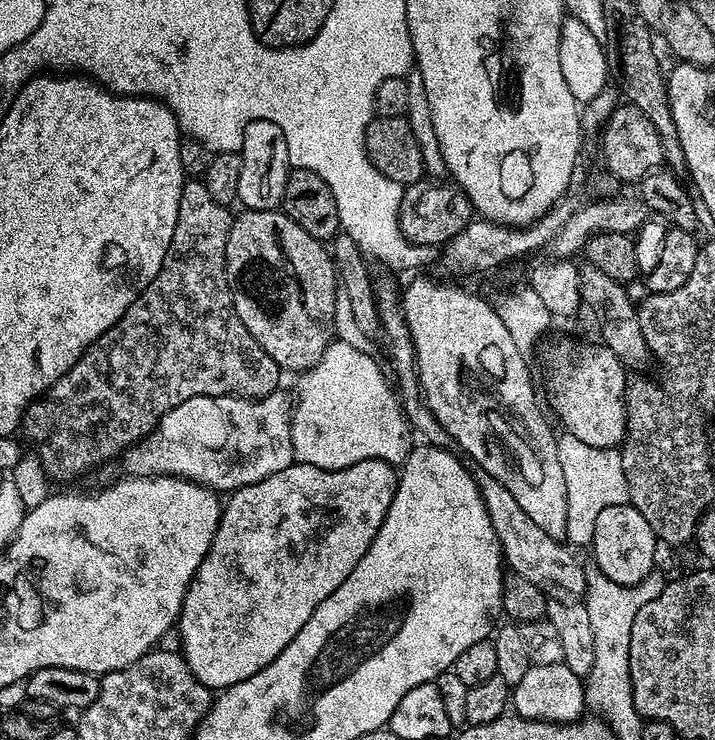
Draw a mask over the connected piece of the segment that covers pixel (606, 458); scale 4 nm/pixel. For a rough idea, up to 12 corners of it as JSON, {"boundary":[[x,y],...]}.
{"boundary":[[565,431],[567,543],[591,545],[594,522],[629,503],[616,448]]}

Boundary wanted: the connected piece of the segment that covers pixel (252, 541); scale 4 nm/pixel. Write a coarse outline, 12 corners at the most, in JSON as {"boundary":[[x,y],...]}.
{"boundary":[[294,462],[242,486],[180,607],[223,690],[350,578],[397,469]]}

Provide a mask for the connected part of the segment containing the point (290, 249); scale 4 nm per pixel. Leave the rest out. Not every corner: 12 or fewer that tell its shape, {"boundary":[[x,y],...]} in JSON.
{"boundary":[[283,210],[226,238],[234,310],[285,373],[334,339],[336,261]]}

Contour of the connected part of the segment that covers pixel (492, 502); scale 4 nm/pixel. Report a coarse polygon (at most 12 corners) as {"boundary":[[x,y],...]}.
{"boundary":[[490,473],[476,485],[505,565],[544,590],[583,593],[585,565]]}

